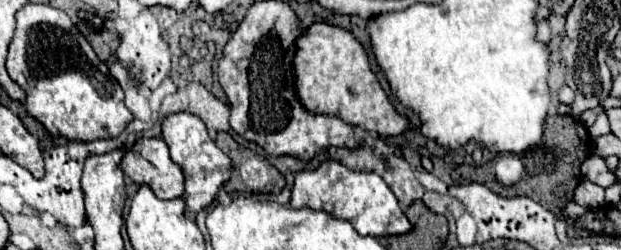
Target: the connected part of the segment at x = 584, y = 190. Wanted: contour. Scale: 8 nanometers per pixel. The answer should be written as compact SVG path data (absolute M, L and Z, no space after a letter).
M584 180L574 192L574 200L584 208L602 208L604 206L604 188L596 186L590 180Z

